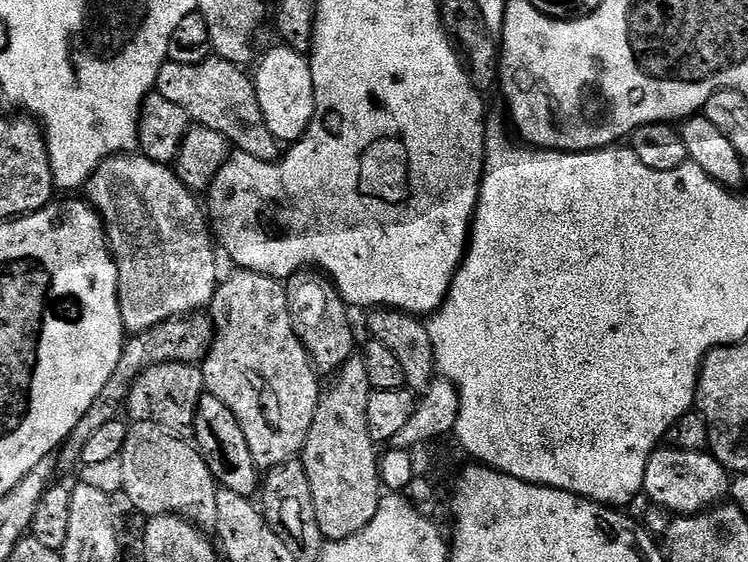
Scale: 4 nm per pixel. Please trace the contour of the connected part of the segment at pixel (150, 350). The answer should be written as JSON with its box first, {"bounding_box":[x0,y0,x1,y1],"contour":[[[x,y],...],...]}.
{"bounding_box":[58,314,213,465],"contour":[[[204,314],[179,316],[173,320],[162,322],[145,332],[129,335],[124,342],[122,358],[118,358],[118,366],[114,366],[114,374],[110,374],[110,382],[106,382],[106,386],[102,386],[102,394],[98,394],[98,398],[94,398],[90,410],[86,410],[86,414],[82,414],[78,426],[74,426],[74,430],[64,441],[62,451],[58,456],[59,463],[75,465],[79,461],[87,440],[100,427],[106,426],[106,422],[117,419],[121,415],[122,407],[128,401],[128,395],[134,382],[146,369],[150,366],[158,366],[162,362],[199,365],[203,361],[204,355],[210,350],[213,335],[212,321]]]}

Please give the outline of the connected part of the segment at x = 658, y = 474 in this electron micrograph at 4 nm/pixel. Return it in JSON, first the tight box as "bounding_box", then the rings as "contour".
{"bounding_box":[643,446,730,516],"contour":[[[671,446],[657,447],[646,462],[643,495],[651,503],[676,516],[694,516],[719,505],[730,492],[730,473],[707,451],[687,452]]]}

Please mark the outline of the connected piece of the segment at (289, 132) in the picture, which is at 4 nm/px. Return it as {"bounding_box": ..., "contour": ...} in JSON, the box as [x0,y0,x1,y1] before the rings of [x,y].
{"bounding_box":[254,46,316,142],"contour":[[[287,46],[272,48],[259,61],[260,69],[254,72],[254,83],[258,102],[262,106],[262,114],[266,118],[266,126],[270,126],[270,134],[281,142],[295,142],[304,137],[304,132],[310,126],[310,122],[316,113],[316,91],[314,90],[314,78],[312,77],[312,65],[306,59],[305,53],[296,52]]]}

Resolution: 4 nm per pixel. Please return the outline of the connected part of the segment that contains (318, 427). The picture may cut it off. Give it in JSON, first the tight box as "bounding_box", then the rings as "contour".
{"bounding_box":[302,355,382,542],"contour":[[[363,355],[351,356],[333,380],[336,381],[329,388],[327,385],[320,393],[318,410],[314,410],[314,422],[310,422],[310,434],[306,438],[302,453],[306,478],[310,478],[310,494],[314,494],[314,514],[318,514],[318,526],[328,542],[345,540],[358,534],[358,530],[370,526],[370,518],[378,514],[378,506],[382,499],[380,462],[378,452],[372,449],[374,441],[368,432],[366,418],[368,395],[374,389],[368,381],[368,370]]]}

